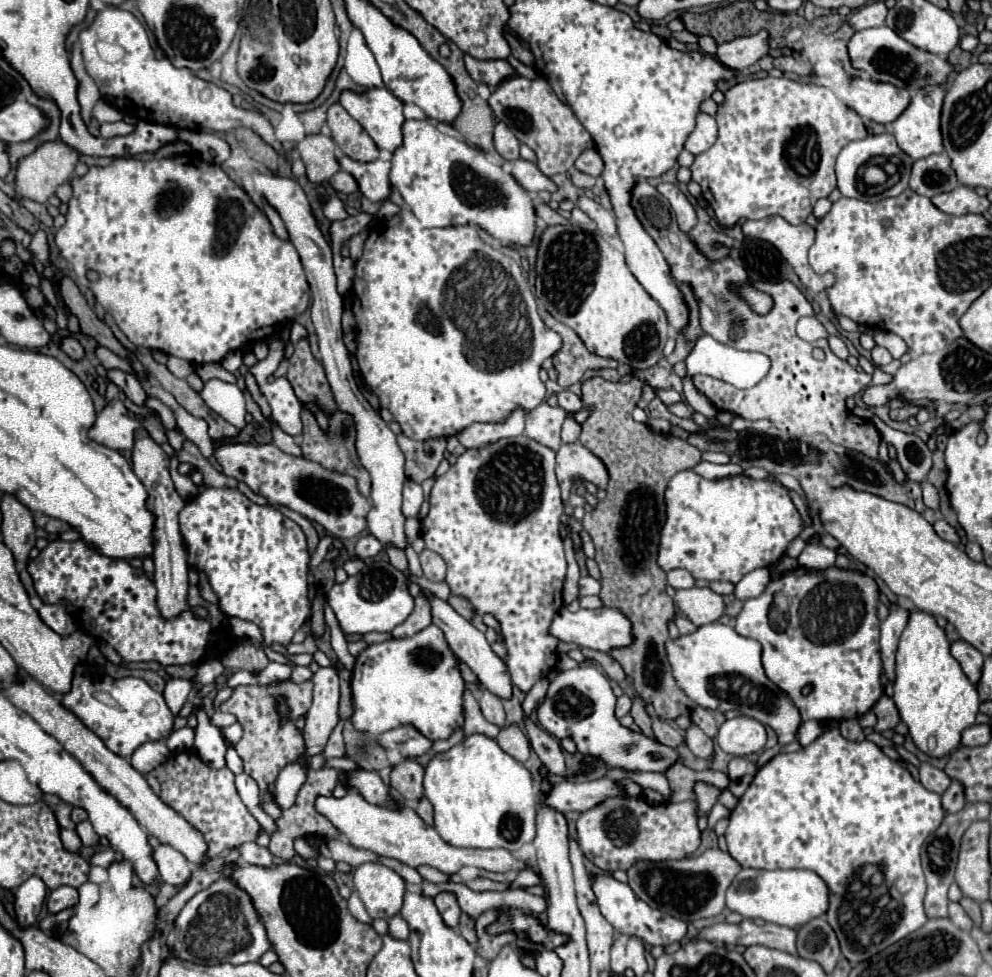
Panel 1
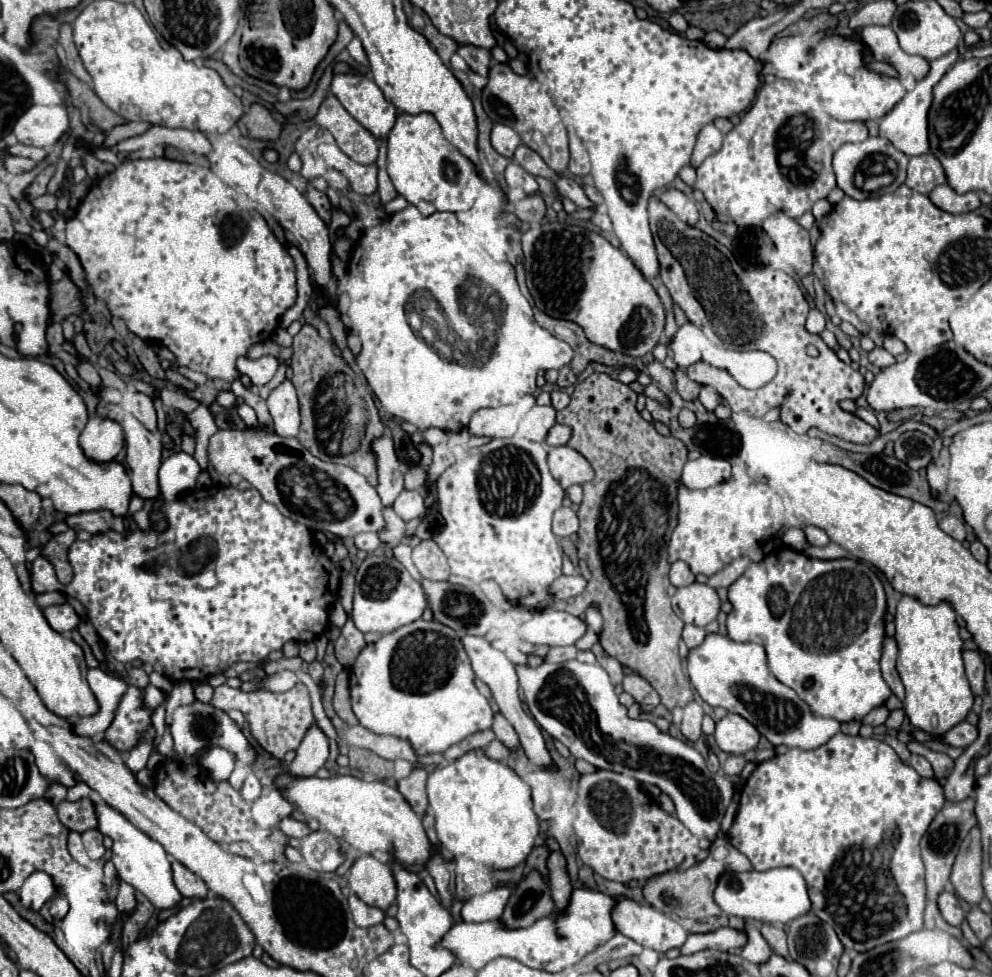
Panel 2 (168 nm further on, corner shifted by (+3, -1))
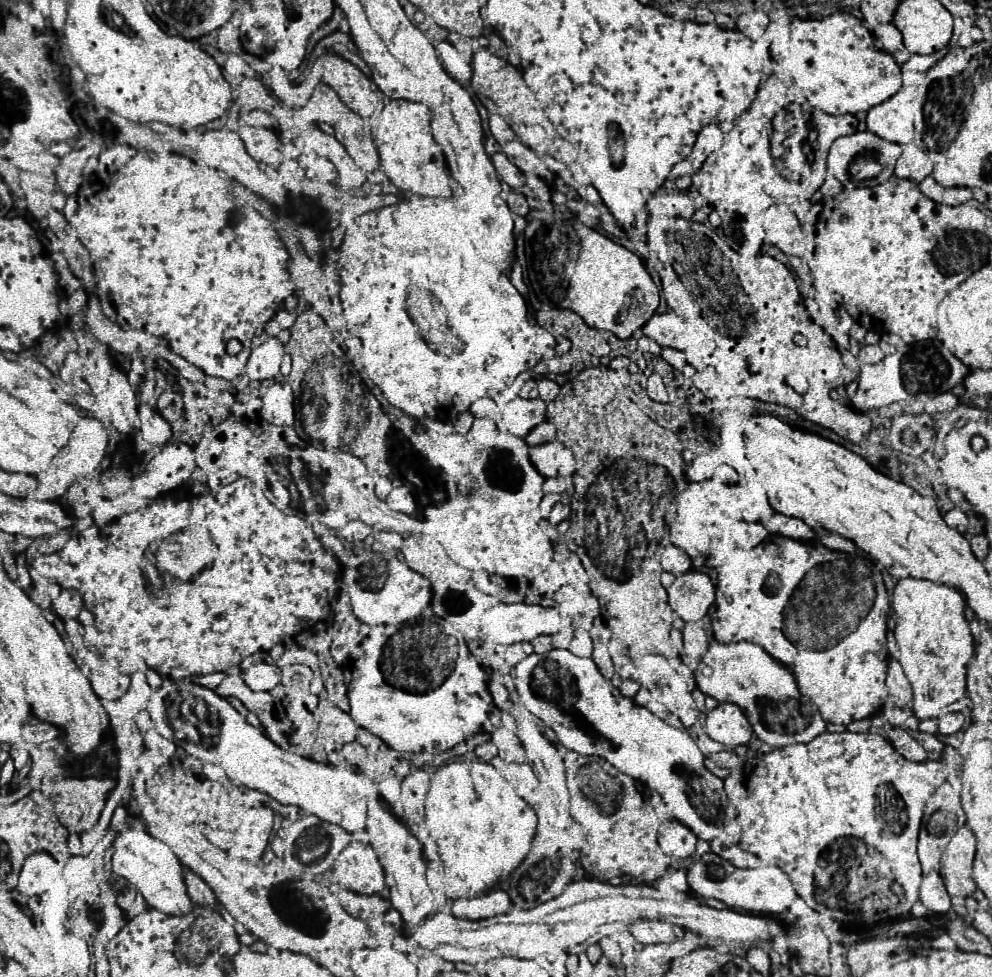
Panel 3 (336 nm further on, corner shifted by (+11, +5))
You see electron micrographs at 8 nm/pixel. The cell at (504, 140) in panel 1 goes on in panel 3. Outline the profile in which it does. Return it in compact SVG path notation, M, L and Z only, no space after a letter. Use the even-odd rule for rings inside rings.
M498 113L490 115L490 131L492 131L492 135L494 135L494 139L498 143L504 143L504 141L516 137L516 133L510 127L510 123L504 117L500 117Z

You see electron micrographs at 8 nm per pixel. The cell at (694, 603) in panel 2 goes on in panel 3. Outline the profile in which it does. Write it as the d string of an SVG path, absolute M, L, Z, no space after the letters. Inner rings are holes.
M688 571L676 577L668 589L668 603L686 625L698 623L714 603L710 577L702 571Z

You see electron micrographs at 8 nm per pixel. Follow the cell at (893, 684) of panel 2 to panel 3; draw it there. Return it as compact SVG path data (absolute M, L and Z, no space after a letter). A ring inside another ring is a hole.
M888 655L888 671L886 671L886 689L888 689L888 697L896 707L908 707L910 699L912 699L912 687L908 683L908 679L904 677L904 671L900 667L900 663Z

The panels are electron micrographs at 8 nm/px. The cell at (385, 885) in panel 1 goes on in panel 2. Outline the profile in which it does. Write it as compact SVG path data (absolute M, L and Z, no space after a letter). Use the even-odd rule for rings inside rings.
M360 855L354 861L350 875L348 875L348 885L366 905L378 907L382 911L386 911L396 901L396 881L394 881L394 875L392 875L392 867L376 861L372 855Z

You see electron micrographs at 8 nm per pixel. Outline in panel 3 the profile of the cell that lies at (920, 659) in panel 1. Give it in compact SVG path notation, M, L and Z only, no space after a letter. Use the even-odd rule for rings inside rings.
M908 577L898 581L892 593L891 605L895 615L898 615L894 627L894 641L896 641L894 657L904 667L904 675L912 685L912 713L918 719L934 719L944 707L962 701L966 695L966 667L974 659L974 647L970 623L964 619L964 599L960 591L954 587Z

